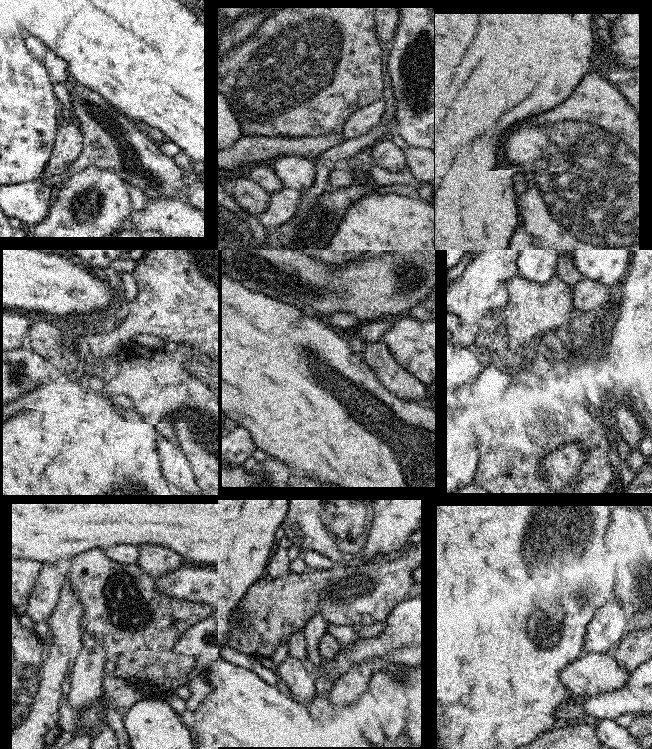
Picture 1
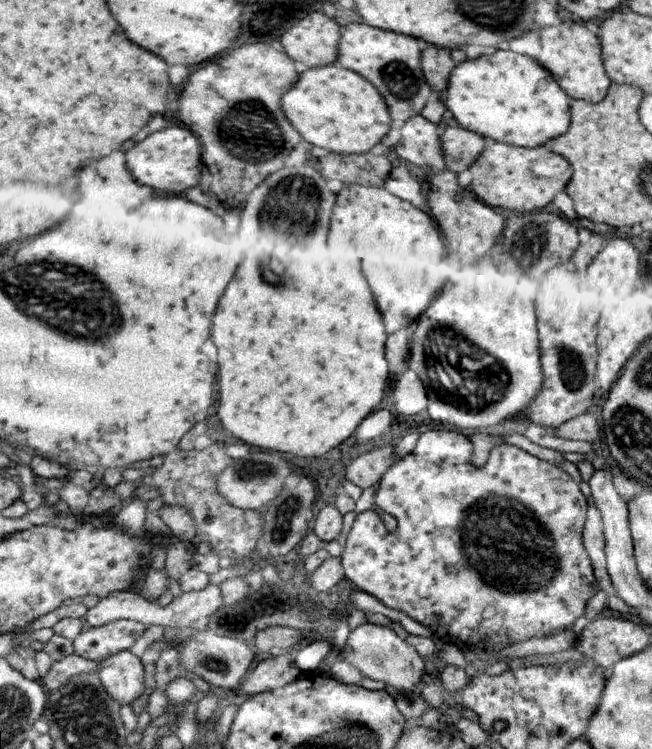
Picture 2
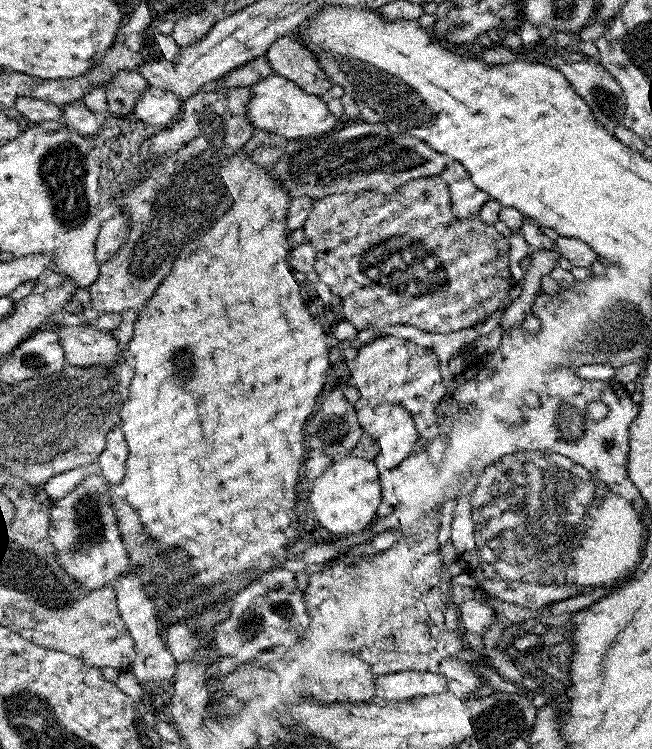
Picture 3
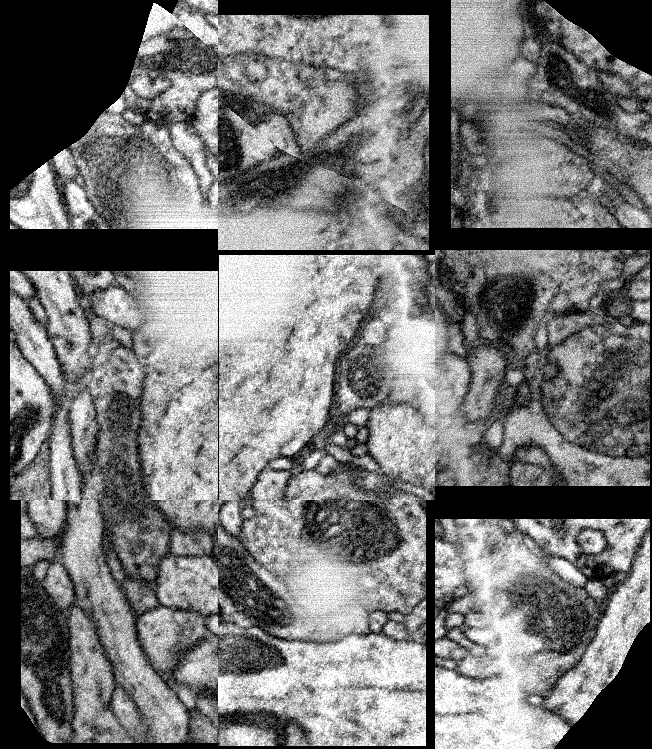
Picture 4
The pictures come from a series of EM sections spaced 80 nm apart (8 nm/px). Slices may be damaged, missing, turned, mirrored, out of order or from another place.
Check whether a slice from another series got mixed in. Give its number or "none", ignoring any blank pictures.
2

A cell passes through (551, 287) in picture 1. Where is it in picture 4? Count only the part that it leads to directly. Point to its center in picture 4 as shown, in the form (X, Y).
(406, 451)

